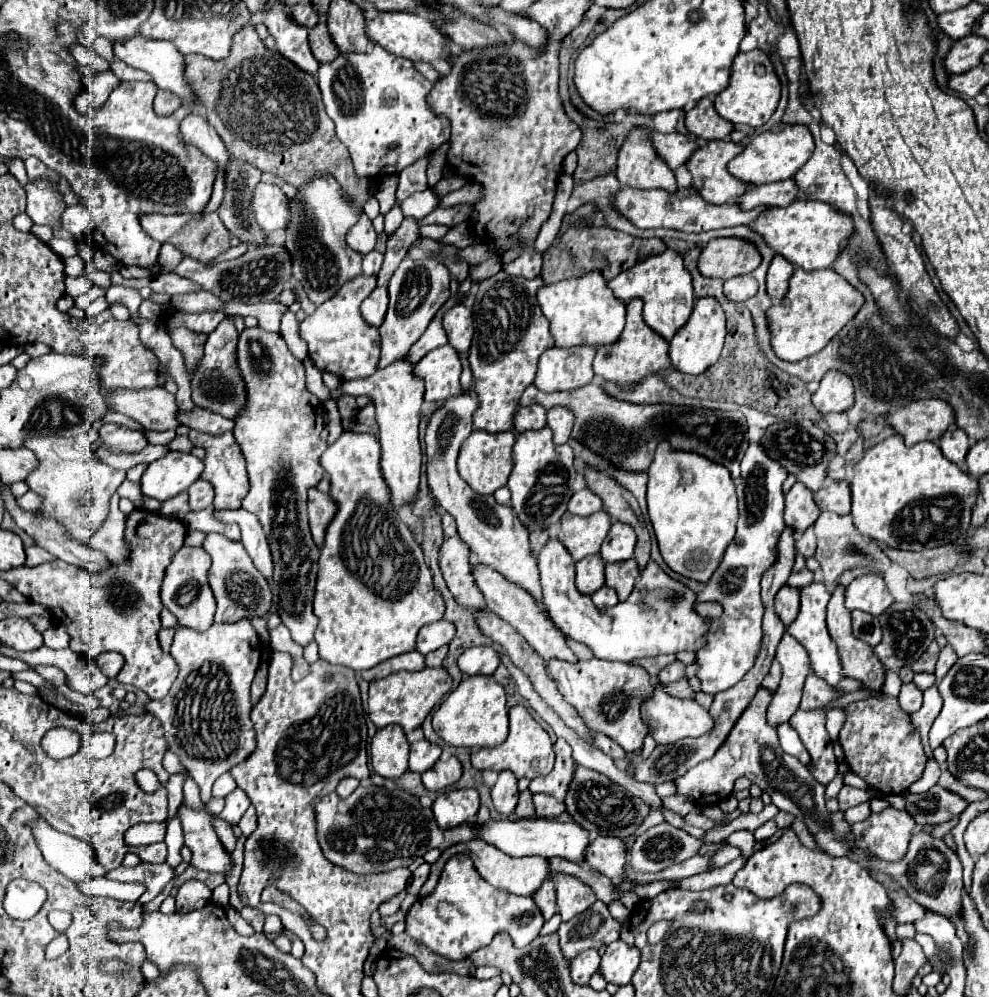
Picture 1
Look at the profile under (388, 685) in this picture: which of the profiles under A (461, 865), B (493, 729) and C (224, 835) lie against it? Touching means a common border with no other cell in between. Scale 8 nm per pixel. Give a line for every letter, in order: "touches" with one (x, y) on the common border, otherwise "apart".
A: apart
B: touches (444, 696)
C: apart

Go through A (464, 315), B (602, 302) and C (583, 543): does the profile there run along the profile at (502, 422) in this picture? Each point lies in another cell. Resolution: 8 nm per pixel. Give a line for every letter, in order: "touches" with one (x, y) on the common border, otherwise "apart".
A: touches (473, 327)
B: touches (543, 315)
C: apart

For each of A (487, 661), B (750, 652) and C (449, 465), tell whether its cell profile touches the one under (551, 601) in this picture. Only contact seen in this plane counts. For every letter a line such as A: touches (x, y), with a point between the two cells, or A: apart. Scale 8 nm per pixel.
A: apart
B: touches (706, 638)
C: touches (540, 584)

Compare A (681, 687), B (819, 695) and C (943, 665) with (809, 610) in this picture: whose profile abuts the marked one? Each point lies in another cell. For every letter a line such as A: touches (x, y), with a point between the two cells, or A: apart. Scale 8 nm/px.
A: apart
B: touches (822, 679)
C: apart

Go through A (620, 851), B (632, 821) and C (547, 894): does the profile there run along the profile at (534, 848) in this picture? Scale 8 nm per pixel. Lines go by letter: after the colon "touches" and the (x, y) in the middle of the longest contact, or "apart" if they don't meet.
A: touches (585, 852)
B: touches (583, 827)
C: apart

